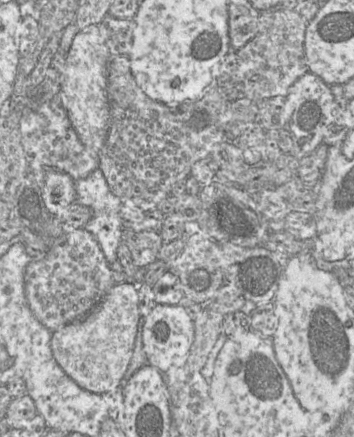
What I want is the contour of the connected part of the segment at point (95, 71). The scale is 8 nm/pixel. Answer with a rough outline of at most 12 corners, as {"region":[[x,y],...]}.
{"region":[[99,25],[73,38],[60,83],[82,144],[108,134],[110,52]]}

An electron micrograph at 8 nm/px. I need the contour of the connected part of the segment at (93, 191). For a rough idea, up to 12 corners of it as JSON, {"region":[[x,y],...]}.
{"region":[[100,168],[75,181],[84,226],[109,264],[122,240],[120,209]]}

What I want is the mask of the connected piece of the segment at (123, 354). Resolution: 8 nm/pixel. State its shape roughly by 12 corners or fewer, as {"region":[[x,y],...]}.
{"region":[[116,283],[52,331],[53,357],[97,394],[128,369],[137,286]]}

